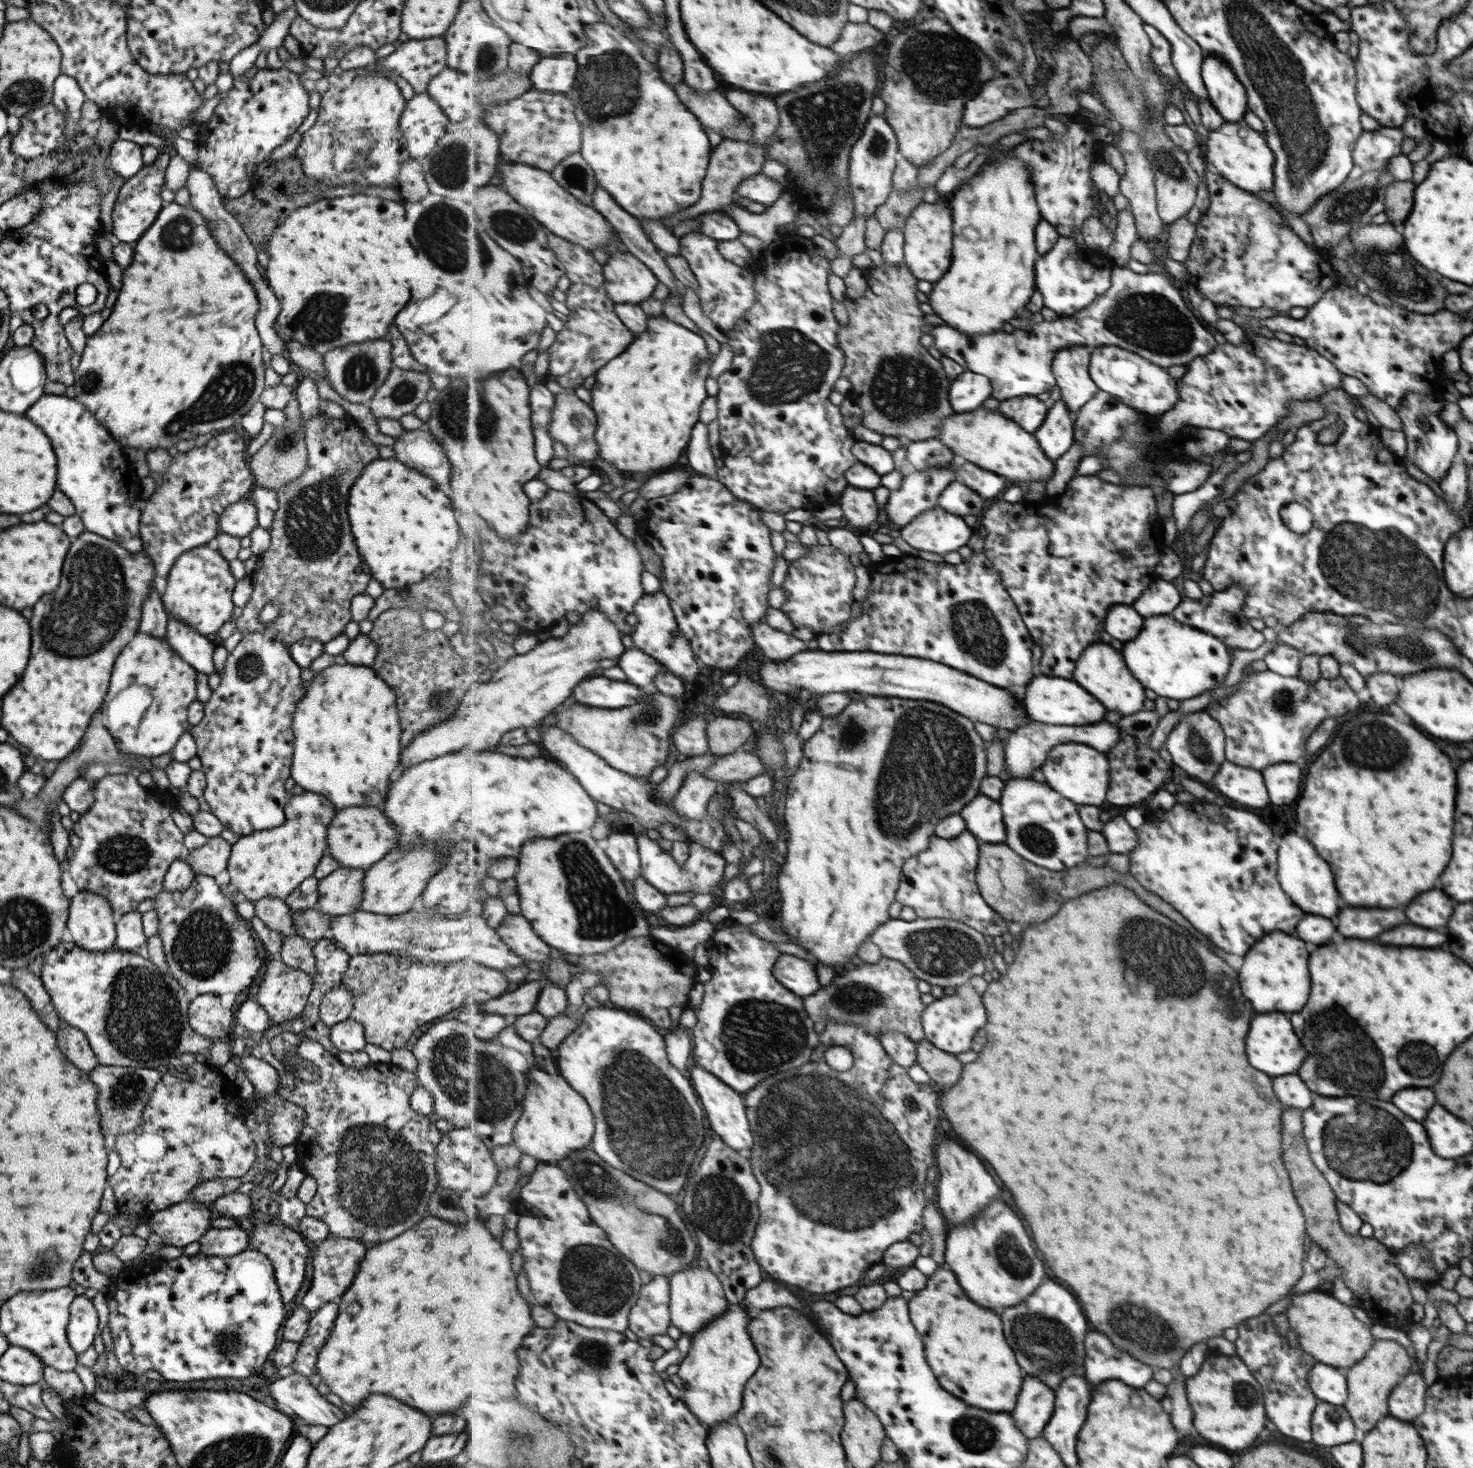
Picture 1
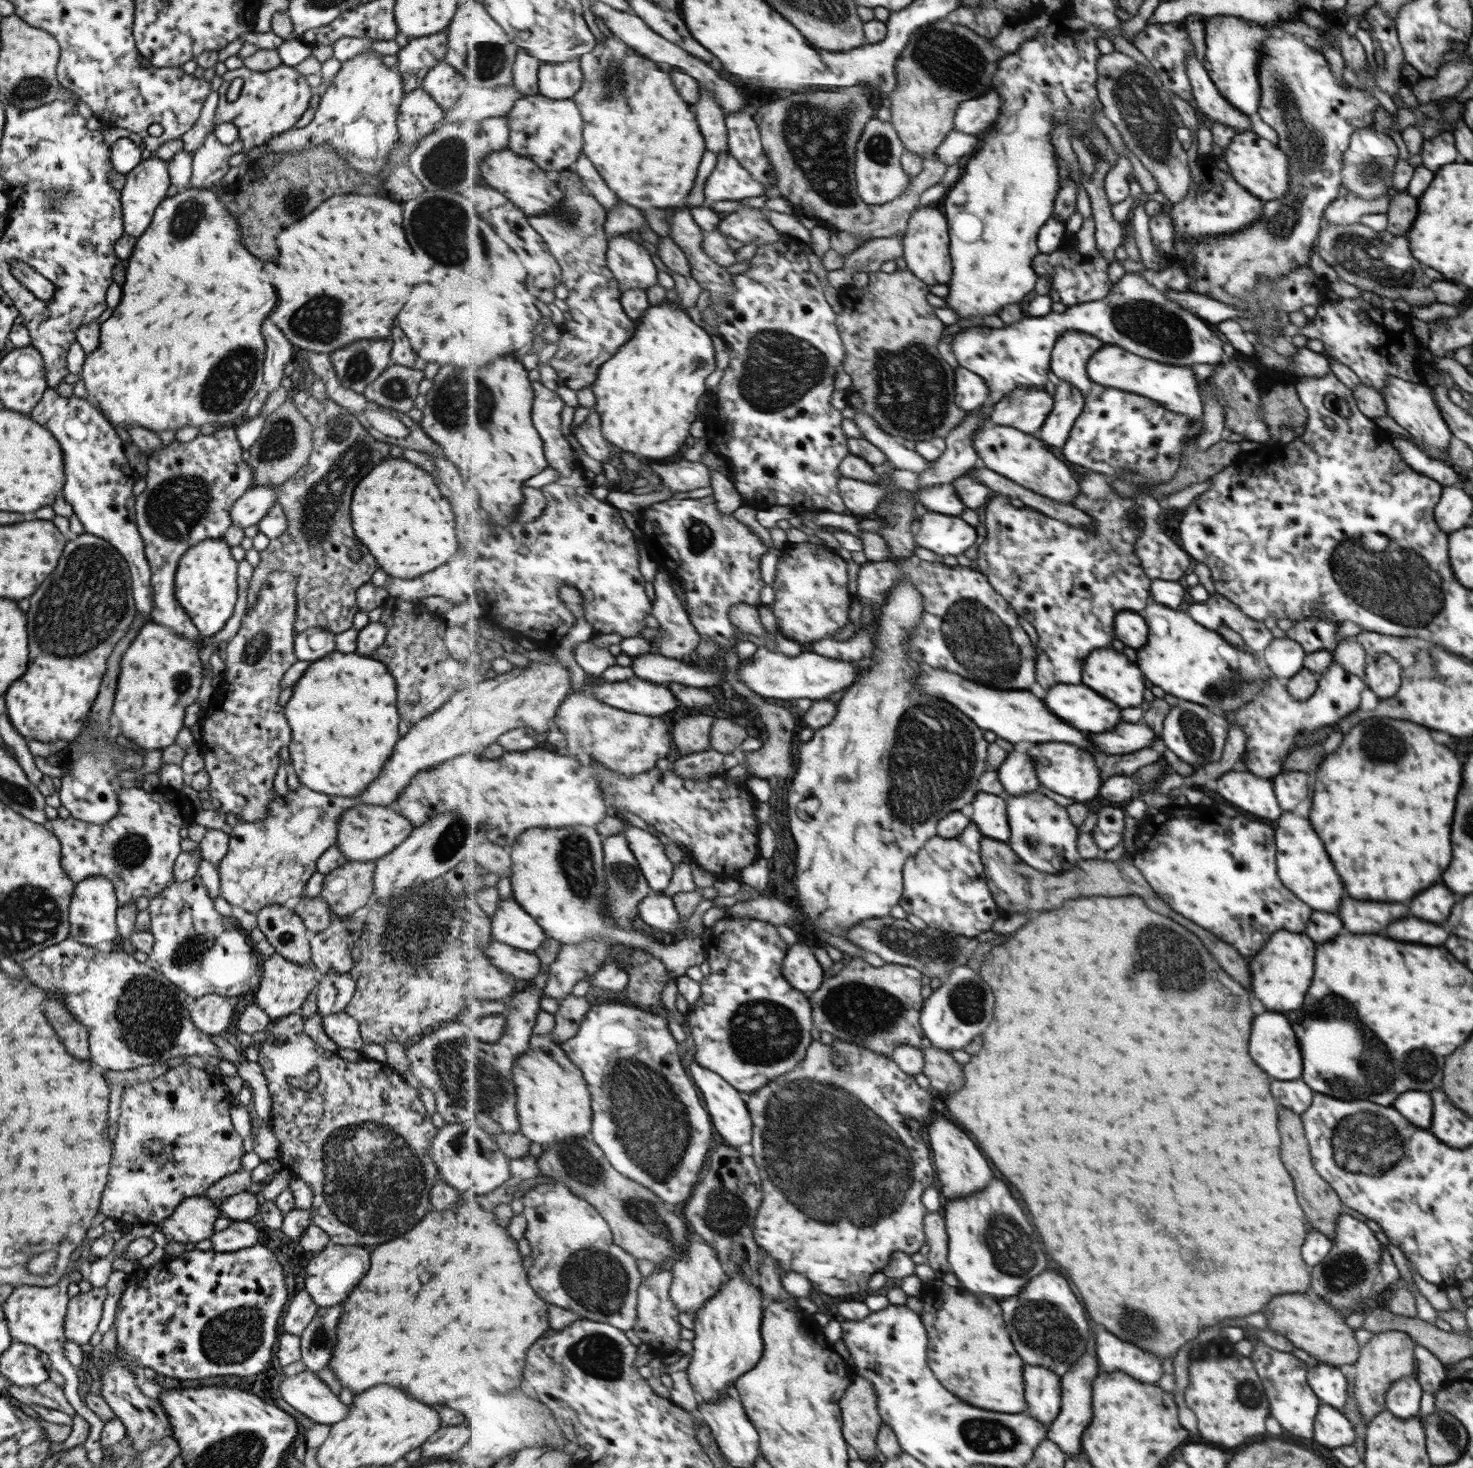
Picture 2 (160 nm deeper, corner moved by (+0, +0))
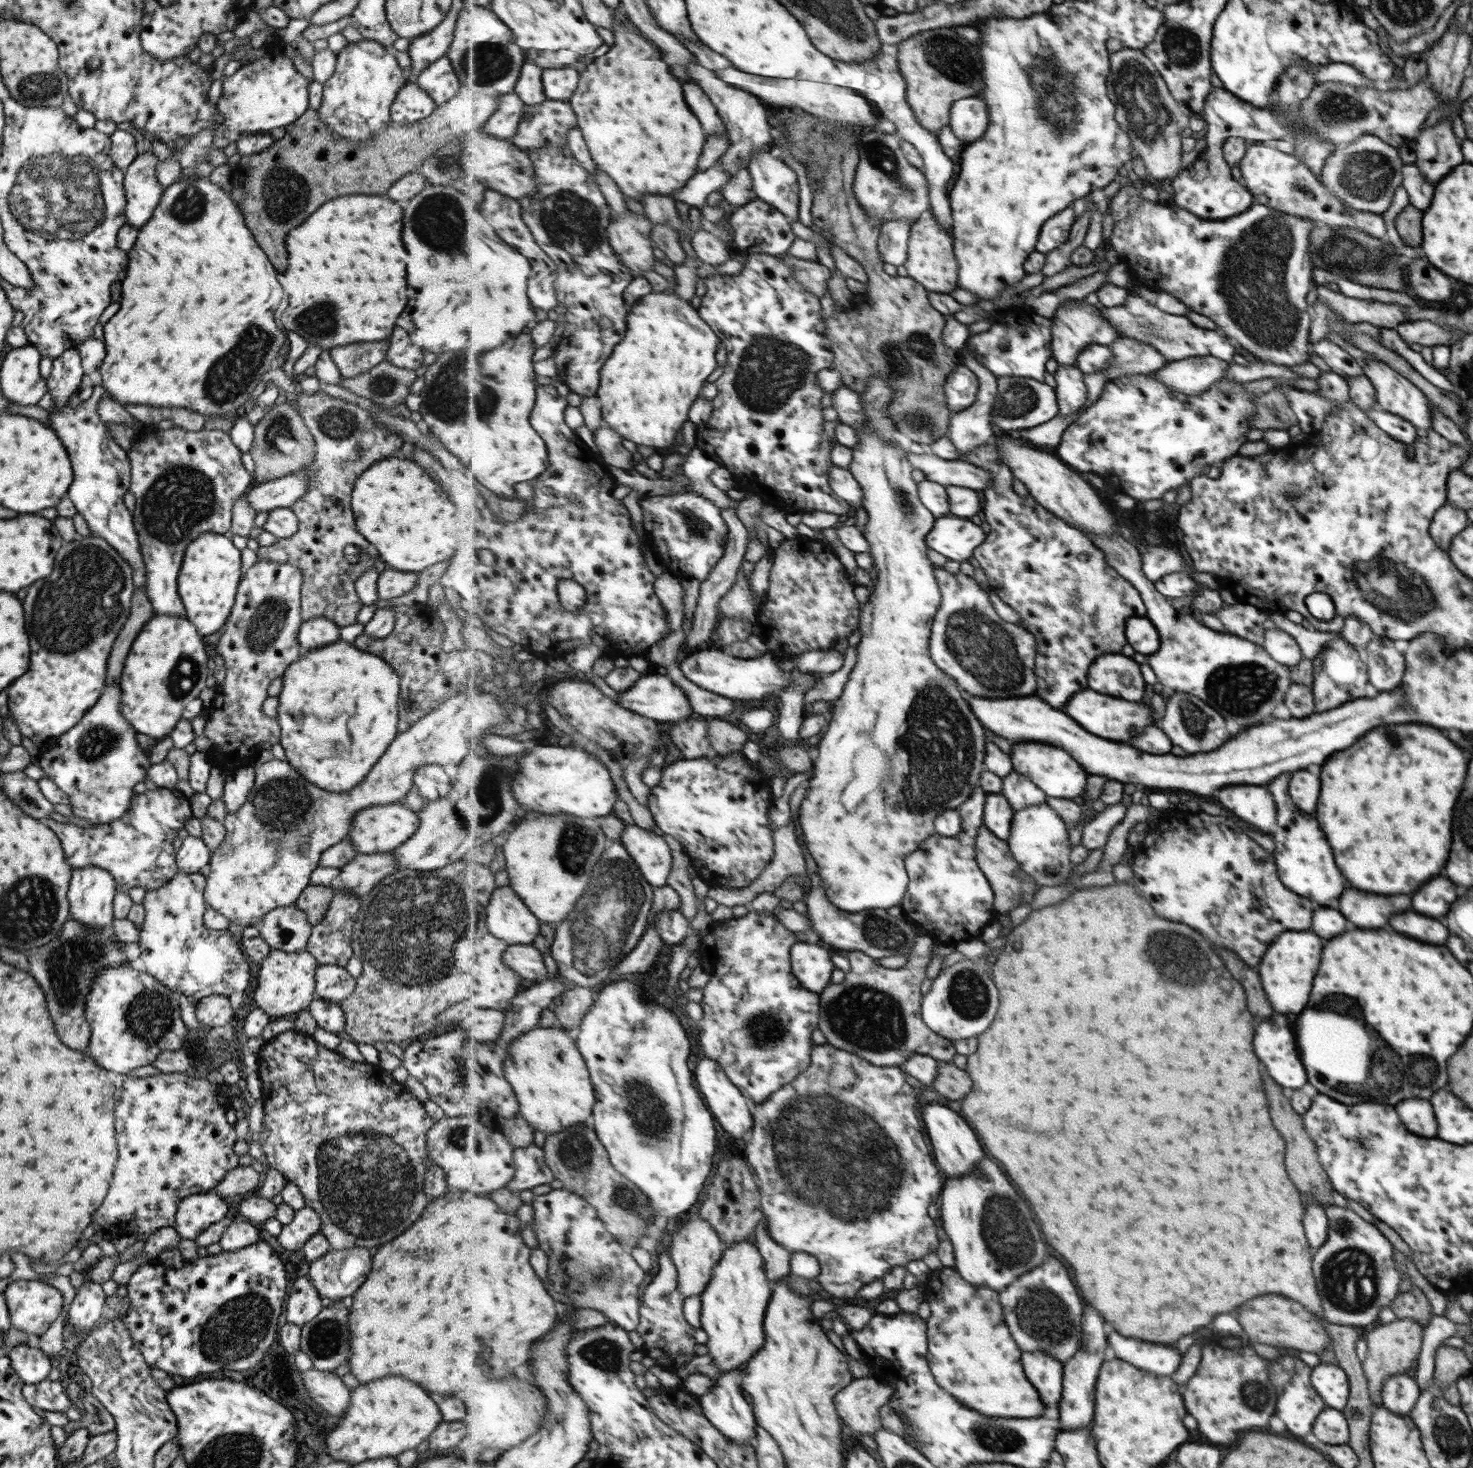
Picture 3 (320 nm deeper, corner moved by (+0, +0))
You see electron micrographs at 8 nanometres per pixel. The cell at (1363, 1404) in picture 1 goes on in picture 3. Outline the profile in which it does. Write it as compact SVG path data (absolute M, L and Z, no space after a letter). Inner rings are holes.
M1396 1318L1387 1324L1379 1324L1370 1328L1363 1338L1366 1340L1367 1352L1362 1364L1362 1371L1367 1379L1368 1391L1373 1406L1382 1404L1381 1390L1387 1377L1403 1374L1411 1368L1421 1352L1422 1333L1424 1328L1415 1320L1410 1318Z

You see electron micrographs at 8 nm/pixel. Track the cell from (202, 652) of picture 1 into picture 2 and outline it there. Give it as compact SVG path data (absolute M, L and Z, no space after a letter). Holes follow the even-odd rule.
M220 429L215 430L209 435L201 435L198 434L195 438L189 440L189 442L177 442L173 439L168 445L161 445L154 453L151 453L145 462L145 475L141 475L145 481L145 490L141 492L137 497L134 498L134 522L136 523L137 531L142 539L142 544L144 545L144 555L146 561L148 562L150 568L150 585L151 585L151 600L153 604L151 604L151 617L150 620L153 620L155 624L161 624L161 626L169 626L172 628L174 633L180 634L185 638L191 639L196 642L196 638L198 635L198 630L195 628L195 625L191 622L191 619L185 612L183 612L183 608L177 604L174 597L174 574L176 571L176 566L178 565L179 557L185 552L185 550L189 549L191 546L198 544L199 542L207 539L222 539L223 534L227 531L228 526L232 523L230 519L229 510L231 506L241 497L243 494L254 486L253 476L251 467L241 459L241 451L242 448L239 446L238 439L235 438L234 429Z

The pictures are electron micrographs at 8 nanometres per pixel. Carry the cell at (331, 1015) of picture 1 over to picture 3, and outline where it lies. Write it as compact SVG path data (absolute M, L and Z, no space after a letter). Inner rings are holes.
M318 965L314 972L314 996L317 999L336 1002L353 992L355 979L336 965Z

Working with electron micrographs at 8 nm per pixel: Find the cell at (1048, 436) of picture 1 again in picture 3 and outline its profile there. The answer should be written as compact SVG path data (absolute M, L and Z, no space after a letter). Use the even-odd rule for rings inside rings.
M1058 365L1053 376L1060 404L1059 415L1073 417L1083 412L1087 404L1087 386L1083 382L1082 370L1077 365Z

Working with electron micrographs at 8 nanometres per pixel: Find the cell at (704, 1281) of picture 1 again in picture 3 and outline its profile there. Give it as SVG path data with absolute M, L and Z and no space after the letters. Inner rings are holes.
M701 1215L687 1221L678 1232L673 1233L669 1253L678 1267L679 1290L685 1298L701 1296L705 1293L711 1277L714 1276L715 1265L722 1260L728 1246L719 1238L718 1231Z

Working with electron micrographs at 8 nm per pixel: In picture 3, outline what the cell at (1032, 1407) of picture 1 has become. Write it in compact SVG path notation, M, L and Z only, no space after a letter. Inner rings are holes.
M1025 1352L1023 1364L1027 1378L1035 1382L1037 1390L1047 1405L1045 1416L1057 1419L1060 1416L1060 1404L1064 1391L1064 1364L1059 1358L1045 1352Z

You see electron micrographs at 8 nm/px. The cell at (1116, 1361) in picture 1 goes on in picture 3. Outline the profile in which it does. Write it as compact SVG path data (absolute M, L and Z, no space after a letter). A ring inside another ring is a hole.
M1119 1332L1111 1334L1110 1346L1115 1358L1130 1362L1131 1366L1155 1376L1173 1374L1181 1362L1181 1354L1175 1346L1149 1344L1142 1339L1125 1338Z

